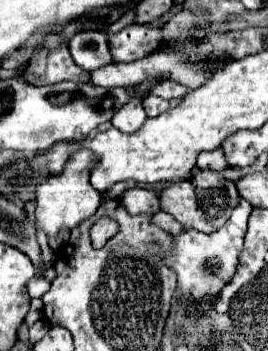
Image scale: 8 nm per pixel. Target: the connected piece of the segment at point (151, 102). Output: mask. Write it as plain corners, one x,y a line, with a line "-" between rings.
149,95
149,97
145,97
143,99
143,107
145,107
145,113
147,113
147,117
157,117
157,115
161,115
161,113
165,113
169,107
173,107
177,101
165,101
165,99
161,99
161,97
157,97
157,95

